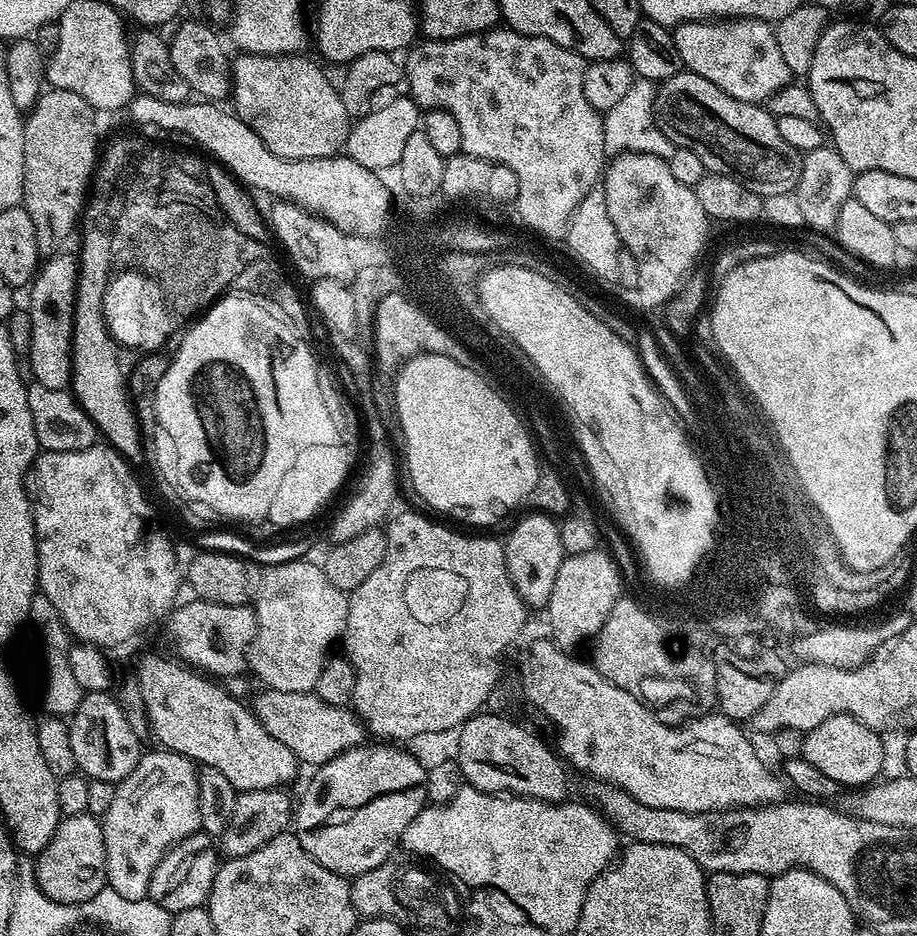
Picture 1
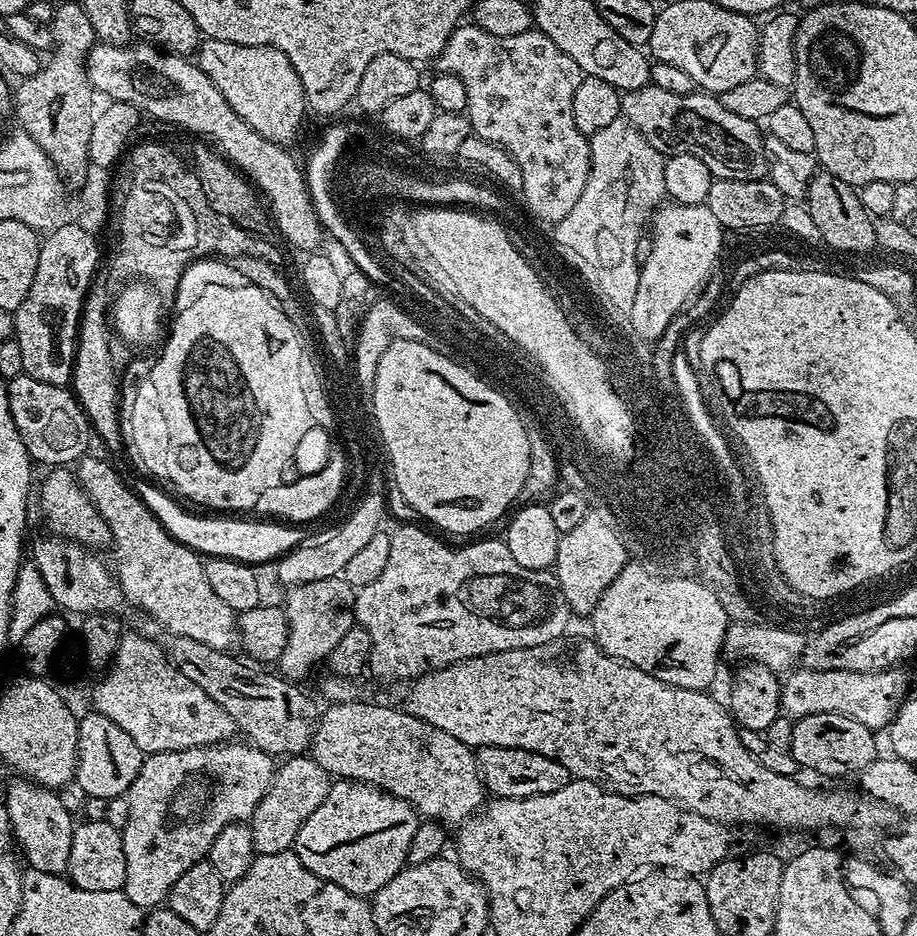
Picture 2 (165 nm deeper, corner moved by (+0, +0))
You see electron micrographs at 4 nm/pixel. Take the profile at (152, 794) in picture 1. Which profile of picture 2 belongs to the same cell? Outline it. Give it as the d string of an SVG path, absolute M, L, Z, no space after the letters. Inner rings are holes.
M217 742L190 750L145 755L138 778L128 787L128 821L122 824L126 850L126 882L122 891L134 906L145 910L161 907L174 882L178 882L190 866L207 857L210 846L214 846L214 838L218 838L226 826L251 821L258 802L272 784L274 760L261 748L253 748L247 742L236 743Z

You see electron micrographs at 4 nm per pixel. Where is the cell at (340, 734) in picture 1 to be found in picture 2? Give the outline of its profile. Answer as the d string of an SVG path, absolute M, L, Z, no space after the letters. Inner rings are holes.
M363 698L354 700L342 700L332 702L327 705L328 709L323 709L322 715L319 717L316 732L312 736L312 746L310 755L312 759L318 762L318 766L322 766L322 770L328 772L329 777L339 778L341 780L361 780L367 784L375 784L384 792L394 794L399 800L405 800L407 804L412 805L421 817L431 818L437 822L443 822L445 825L459 826L472 815L473 812L480 811L486 800L486 789L480 771L476 765L476 752L465 746L462 742L458 742L458 738L446 734L446 730L438 730L438 726L430 726L430 722L422 722L418 718L414 718L410 713L405 712L403 707L396 706L391 708L388 704L367 704Z

